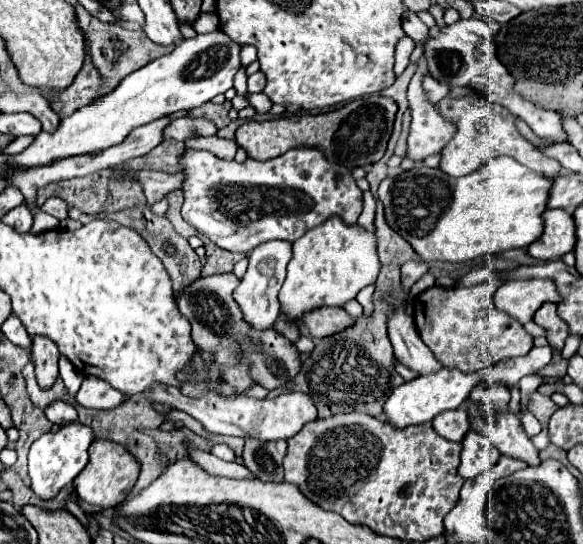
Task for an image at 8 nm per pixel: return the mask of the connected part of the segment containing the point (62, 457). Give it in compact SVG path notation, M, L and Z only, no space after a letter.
M81 423L63 425L57 433L41 435L29 449L29 475L31 475L31 489L43 501L53 499L63 487L73 483L73 479L85 469L89 463L87 449L93 441L91 429Z

